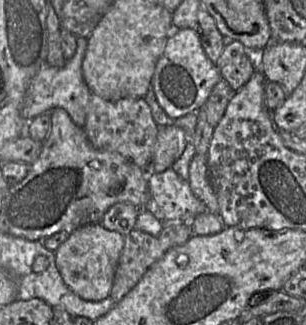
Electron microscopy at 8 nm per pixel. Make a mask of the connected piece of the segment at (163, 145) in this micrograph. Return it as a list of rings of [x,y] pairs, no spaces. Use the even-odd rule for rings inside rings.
[[[174,123],[158,127],[157,140],[148,170],[163,172],[182,155],[189,139],[184,130]]]

